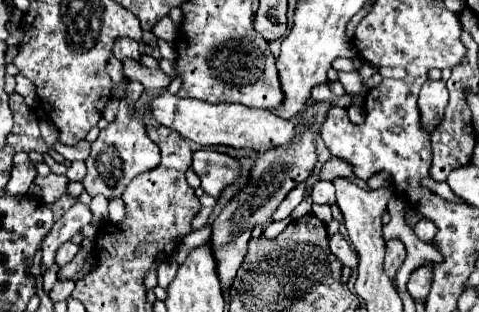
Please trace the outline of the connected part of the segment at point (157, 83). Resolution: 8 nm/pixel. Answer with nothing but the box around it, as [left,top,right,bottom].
[124,63,172,89]

